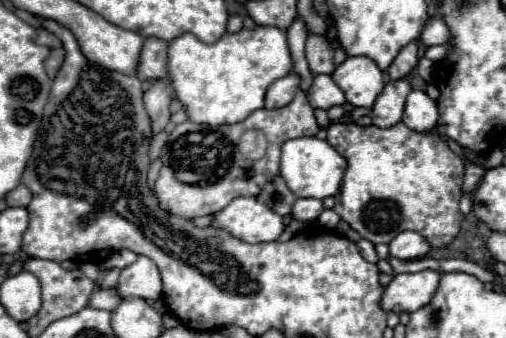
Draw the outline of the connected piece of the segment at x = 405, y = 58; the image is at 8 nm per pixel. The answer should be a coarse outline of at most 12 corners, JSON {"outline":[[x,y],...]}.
{"outline":[[410,42],[394,58],[390,80],[408,76],[418,64],[418,44]]}

